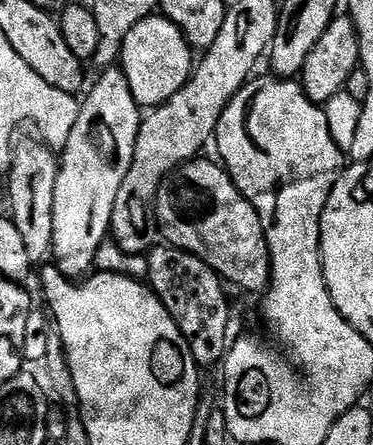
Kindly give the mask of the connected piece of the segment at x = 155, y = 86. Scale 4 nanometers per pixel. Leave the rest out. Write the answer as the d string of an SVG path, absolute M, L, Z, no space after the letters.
M166 16L145 18L130 29L121 45L119 63L135 103L143 109L154 109L174 97L191 77L195 63L191 54L187 39Z

